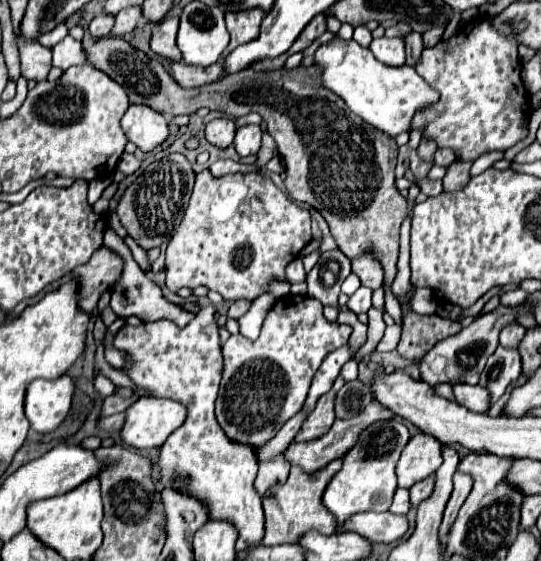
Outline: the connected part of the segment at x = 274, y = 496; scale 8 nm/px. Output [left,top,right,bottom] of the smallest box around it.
[262,459,342,545]

